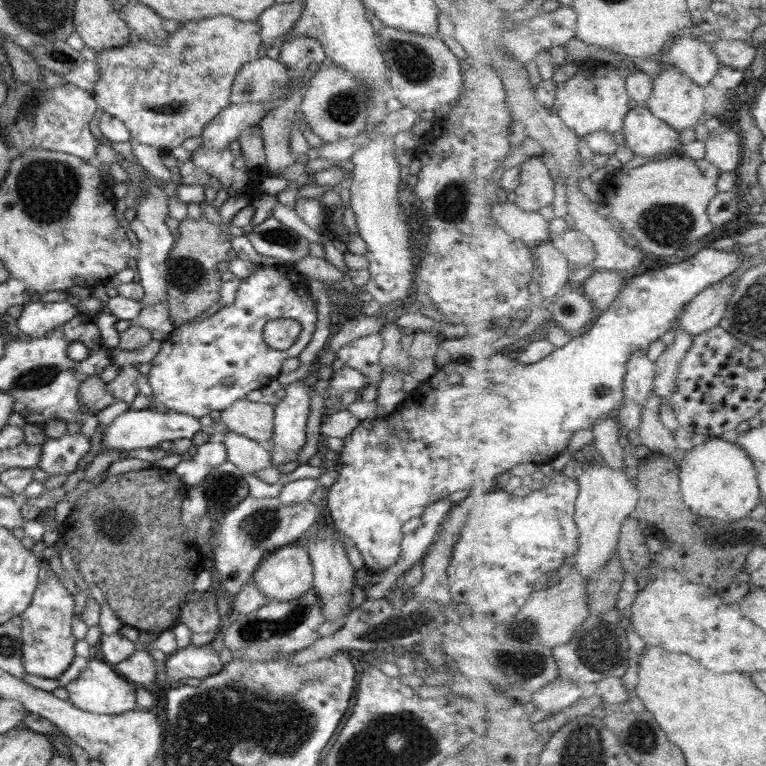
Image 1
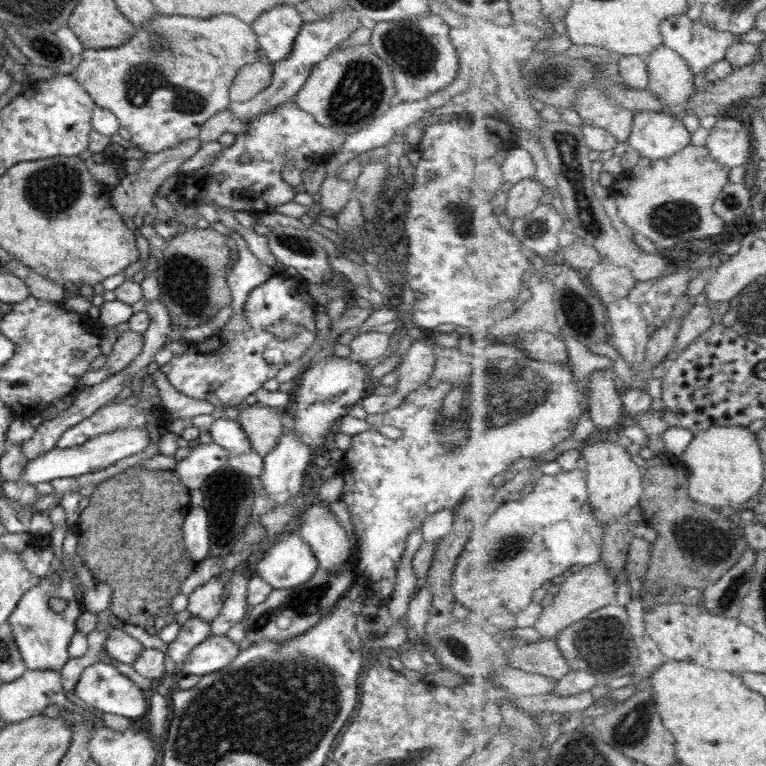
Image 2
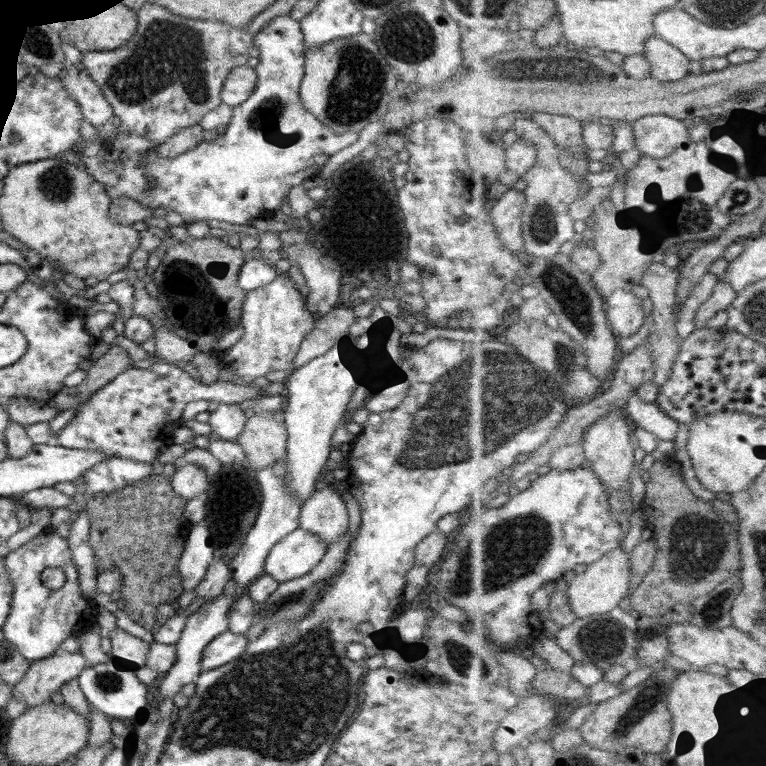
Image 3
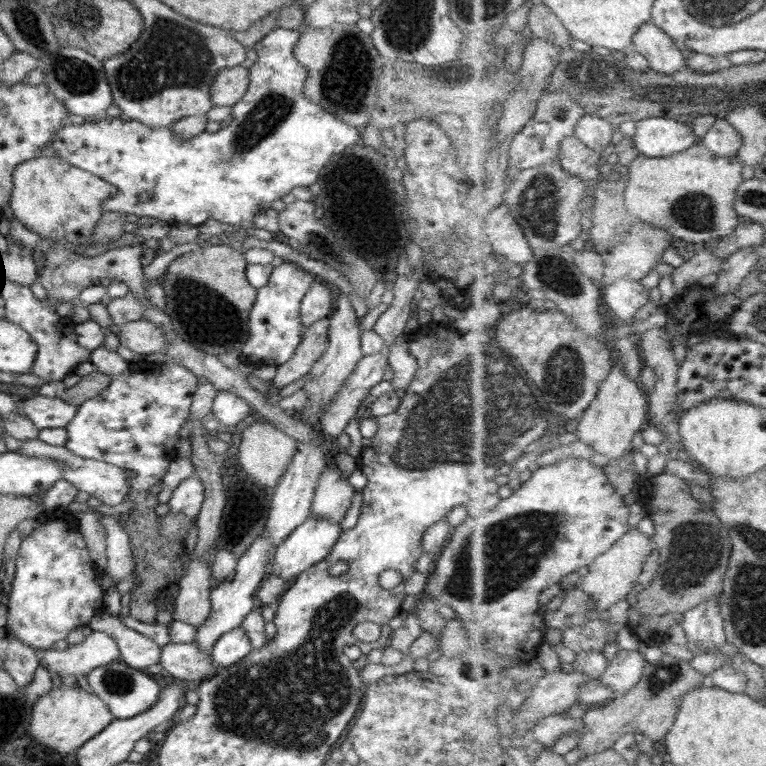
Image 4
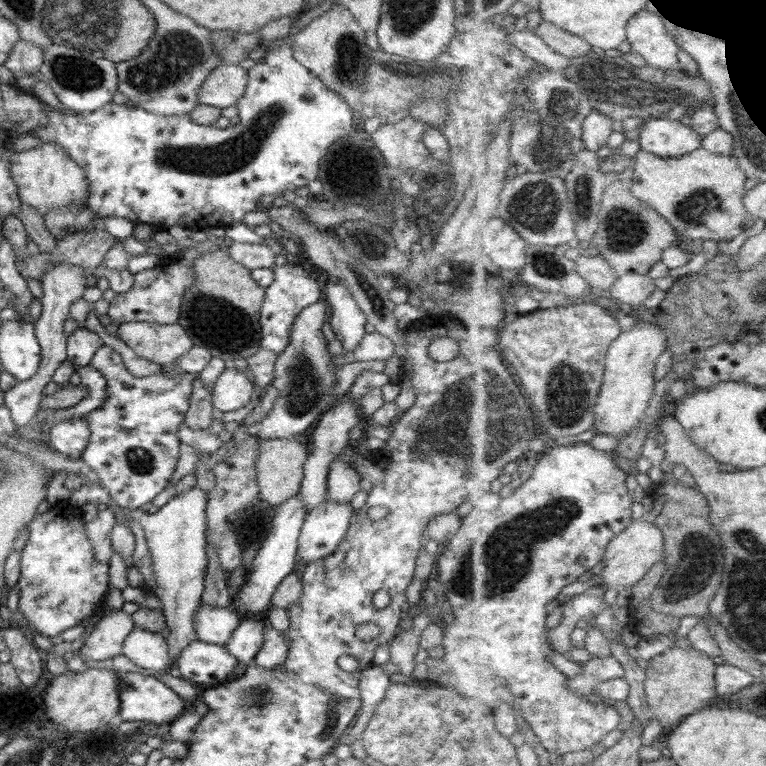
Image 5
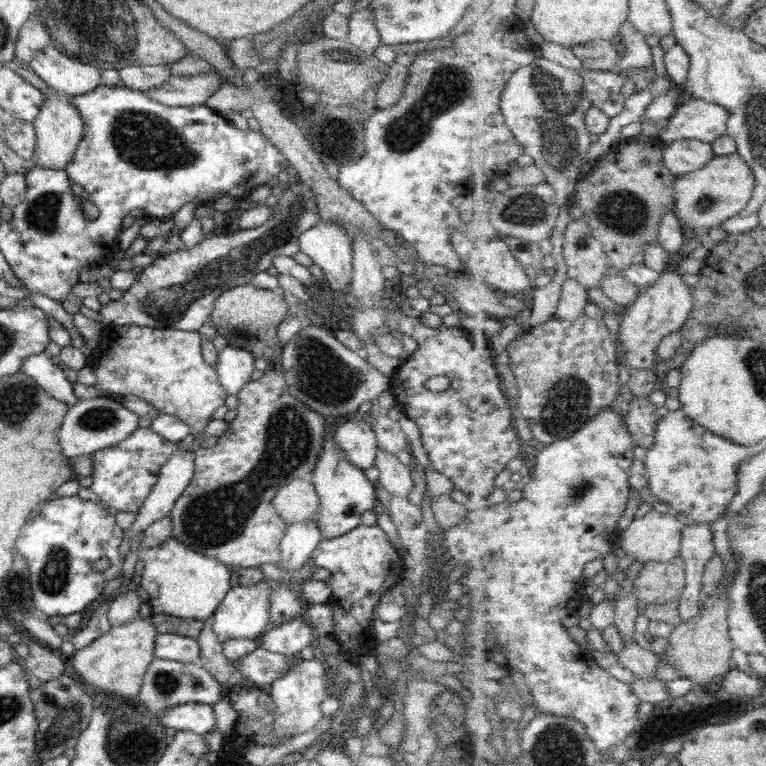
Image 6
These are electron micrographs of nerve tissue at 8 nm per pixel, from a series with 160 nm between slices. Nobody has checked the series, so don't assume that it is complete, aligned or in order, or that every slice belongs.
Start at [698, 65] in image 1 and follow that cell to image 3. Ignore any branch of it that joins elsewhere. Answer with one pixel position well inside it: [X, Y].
[678, 27]

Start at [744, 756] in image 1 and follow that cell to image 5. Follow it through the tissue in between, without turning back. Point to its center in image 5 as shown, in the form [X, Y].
[748, 765]

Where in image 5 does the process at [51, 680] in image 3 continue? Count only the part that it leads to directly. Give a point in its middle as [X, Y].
[105, 641]

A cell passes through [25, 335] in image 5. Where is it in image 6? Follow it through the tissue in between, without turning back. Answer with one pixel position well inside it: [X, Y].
[43, 372]

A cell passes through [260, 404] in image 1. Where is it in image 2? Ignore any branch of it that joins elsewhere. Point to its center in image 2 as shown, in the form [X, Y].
[263, 425]

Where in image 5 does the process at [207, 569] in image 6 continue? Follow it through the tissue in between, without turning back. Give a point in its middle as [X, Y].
[176, 535]

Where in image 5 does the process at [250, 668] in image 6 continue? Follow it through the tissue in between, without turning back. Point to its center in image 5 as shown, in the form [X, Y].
[210, 665]

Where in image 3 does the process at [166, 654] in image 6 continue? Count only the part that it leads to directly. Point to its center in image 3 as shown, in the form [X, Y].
[130, 653]

